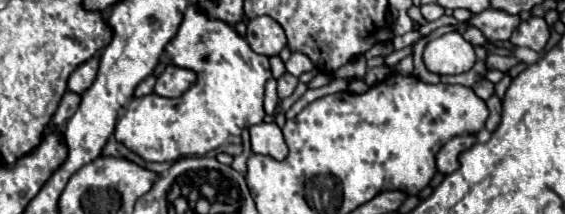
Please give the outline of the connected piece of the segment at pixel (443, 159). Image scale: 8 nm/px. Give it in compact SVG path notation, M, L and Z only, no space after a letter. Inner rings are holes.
M455 136L453 140L449 140L437 154L437 170L441 174L451 174L459 168L459 160L457 156L463 152L463 150L469 150L473 144L477 142L475 136Z

